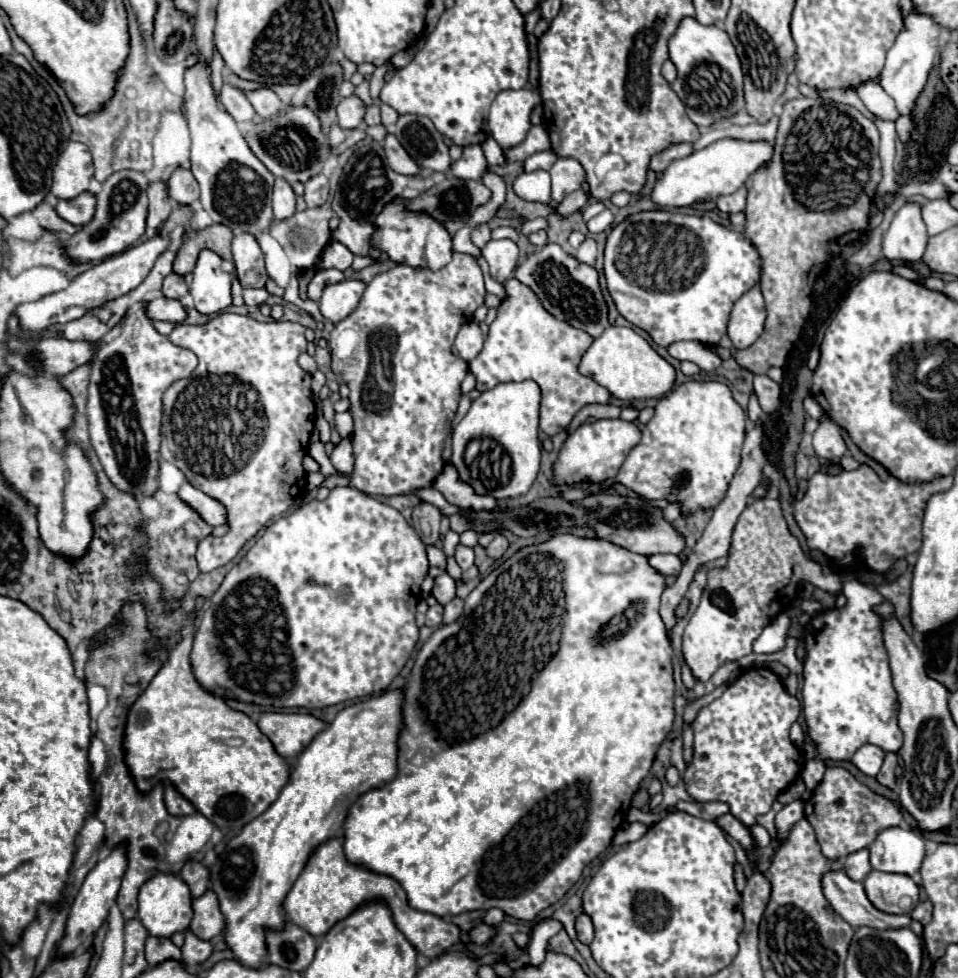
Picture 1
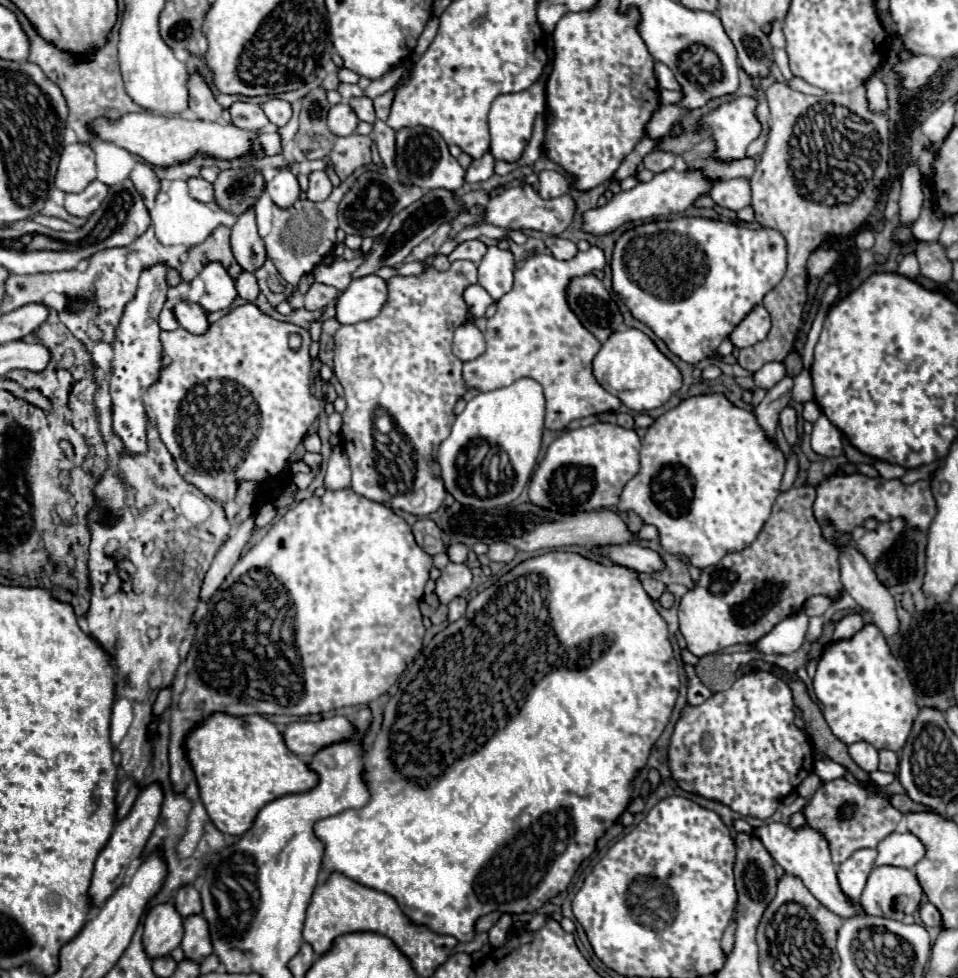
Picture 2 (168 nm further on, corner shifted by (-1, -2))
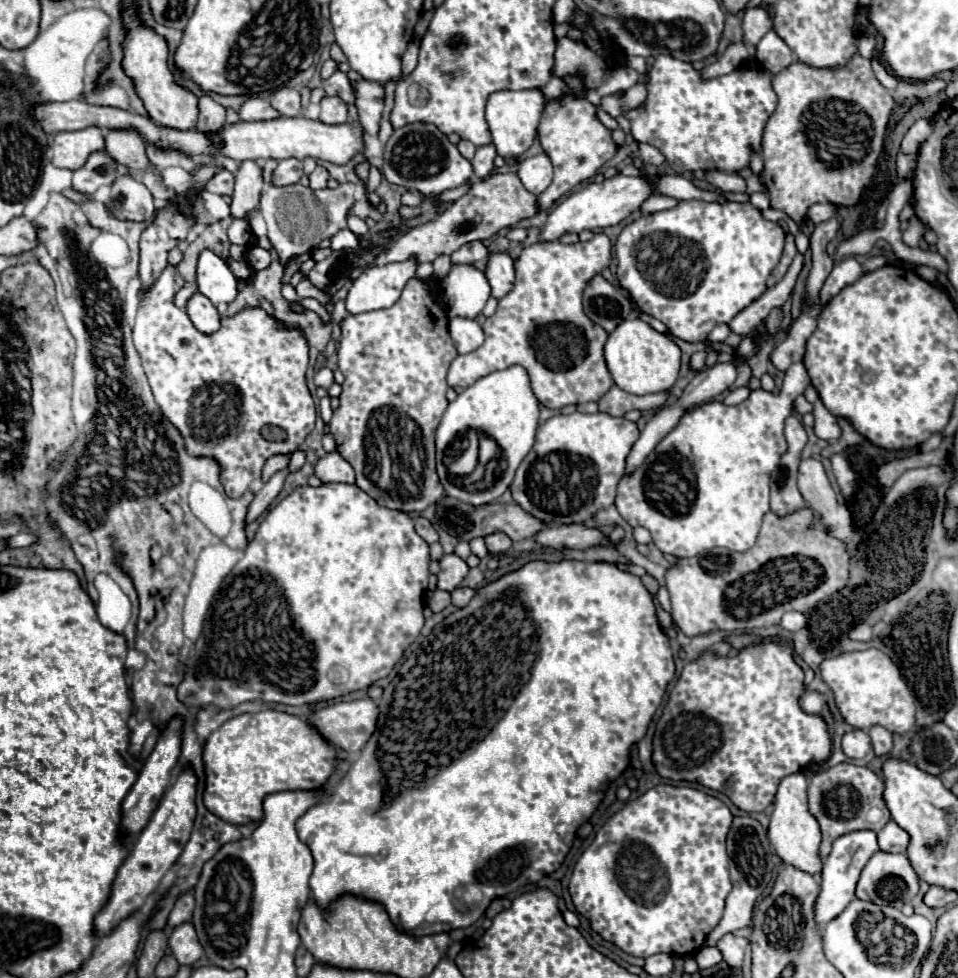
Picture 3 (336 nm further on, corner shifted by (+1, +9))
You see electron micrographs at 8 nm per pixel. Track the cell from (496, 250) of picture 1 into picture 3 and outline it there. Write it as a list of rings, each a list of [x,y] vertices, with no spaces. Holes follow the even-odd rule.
[[[506,252],[490,254],[490,260],[488,260],[488,266],[486,266],[484,274],[490,282],[492,296],[496,300],[500,300],[514,286],[514,260]]]

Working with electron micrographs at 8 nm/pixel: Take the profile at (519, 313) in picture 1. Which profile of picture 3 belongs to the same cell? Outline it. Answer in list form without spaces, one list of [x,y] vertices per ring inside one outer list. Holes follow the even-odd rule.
[[[604,232],[596,234],[590,242],[546,242],[524,248],[514,262],[516,282],[512,292],[498,300],[496,314],[482,324],[486,342],[452,362],[448,384],[466,388],[494,370],[520,364],[530,376],[532,392],[548,408],[560,410],[566,404],[596,402],[604,396],[614,384],[604,360],[608,334],[584,314],[582,292],[608,264],[610,238]],[[550,322],[568,322],[574,326],[544,326]]]

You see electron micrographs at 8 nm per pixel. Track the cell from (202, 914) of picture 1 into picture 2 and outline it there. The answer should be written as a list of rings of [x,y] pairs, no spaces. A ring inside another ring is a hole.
[[[190,915],[184,919],[184,939],[182,939],[182,949],[186,959],[202,961],[212,953],[212,941],[210,941],[210,931],[208,923],[204,923],[204,915]]]

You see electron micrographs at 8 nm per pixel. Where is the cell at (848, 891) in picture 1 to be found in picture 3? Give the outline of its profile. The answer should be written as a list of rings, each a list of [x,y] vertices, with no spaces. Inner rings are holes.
[[[790,774],[784,776],[778,784],[778,792],[774,796],[774,810],[770,818],[768,838],[776,854],[782,858],[782,862],[792,864],[798,870],[804,870],[808,874],[820,874],[822,860],[818,858],[818,844],[820,844],[820,826],[816,818],[808,812],[808,800],[806,800],[806,776],[804,774]]]

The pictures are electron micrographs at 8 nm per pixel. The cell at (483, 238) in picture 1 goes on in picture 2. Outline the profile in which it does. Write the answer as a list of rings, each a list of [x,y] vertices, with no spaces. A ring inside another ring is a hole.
[[[470,239],[470,241],[464,241],[464,243],[456,245],[454,251],[448,255],[448,259],[450,259],[450,261],[456,261],[456,259],[468,259],[468,261],[480,263],[480,259],[484,257],[486,249],[488,249],[488,247],[486,247],[480,239]]]

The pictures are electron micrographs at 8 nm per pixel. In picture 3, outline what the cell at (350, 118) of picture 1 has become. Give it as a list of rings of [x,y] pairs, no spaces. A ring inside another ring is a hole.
[[[336,96],[334,98],[322,98],[320,102],[320,116],[318,120],[324,122],[324,124],[344,124],[348,118],[348,110],[346,110],[346,104],[342,100],[338,100]]]

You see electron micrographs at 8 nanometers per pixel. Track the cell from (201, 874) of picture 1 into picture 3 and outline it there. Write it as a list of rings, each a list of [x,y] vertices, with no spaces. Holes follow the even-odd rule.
[[[190,892],[182,894],[174,906],[174,910],[170,912],[168,916],[168,930],[184,924],[184,922],[190,922],[192,920],[192,912],[194,912],[194,898]]]

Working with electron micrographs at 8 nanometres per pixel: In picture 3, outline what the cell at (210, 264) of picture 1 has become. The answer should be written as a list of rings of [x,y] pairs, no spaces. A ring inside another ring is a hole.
[[[212,250],[200,254],[196,270],[196,282],[200,292],[214,304],[230,304],[238,294],[238,280],[228,268],[226,260]]]

